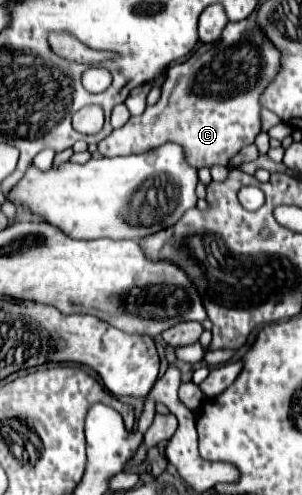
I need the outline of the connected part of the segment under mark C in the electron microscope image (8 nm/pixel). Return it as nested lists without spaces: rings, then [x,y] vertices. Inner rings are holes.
[[[254,16],[240,20],[240,22],[228,22],[222,30],[220,40],[212,44],[200,44],[198,50],[182,64],[174,64],[166,72],[166,80],[162,84],[162,96],[154,106],[146,106],[144,114],[132,116],[122,128],[112,130],[108,138],[104,138],[98,144],[98,152],[102,156],[126,156],[126,154],[142,154],[144,150],[152,150],[166,142],[178,142],[184,146],[188,154],[188,162],[196,168],[202,166],[226,166],[232,168],[232,158],[248,144],[254,142],[254,138],[262,132],[262,120],[260,120],[260,96],[270,86],[270,82],[276,78],[276,74],[282,68],[282,56],[280,50],[272,44],[272,40],[266,36],[264,28],[258,24]]]

